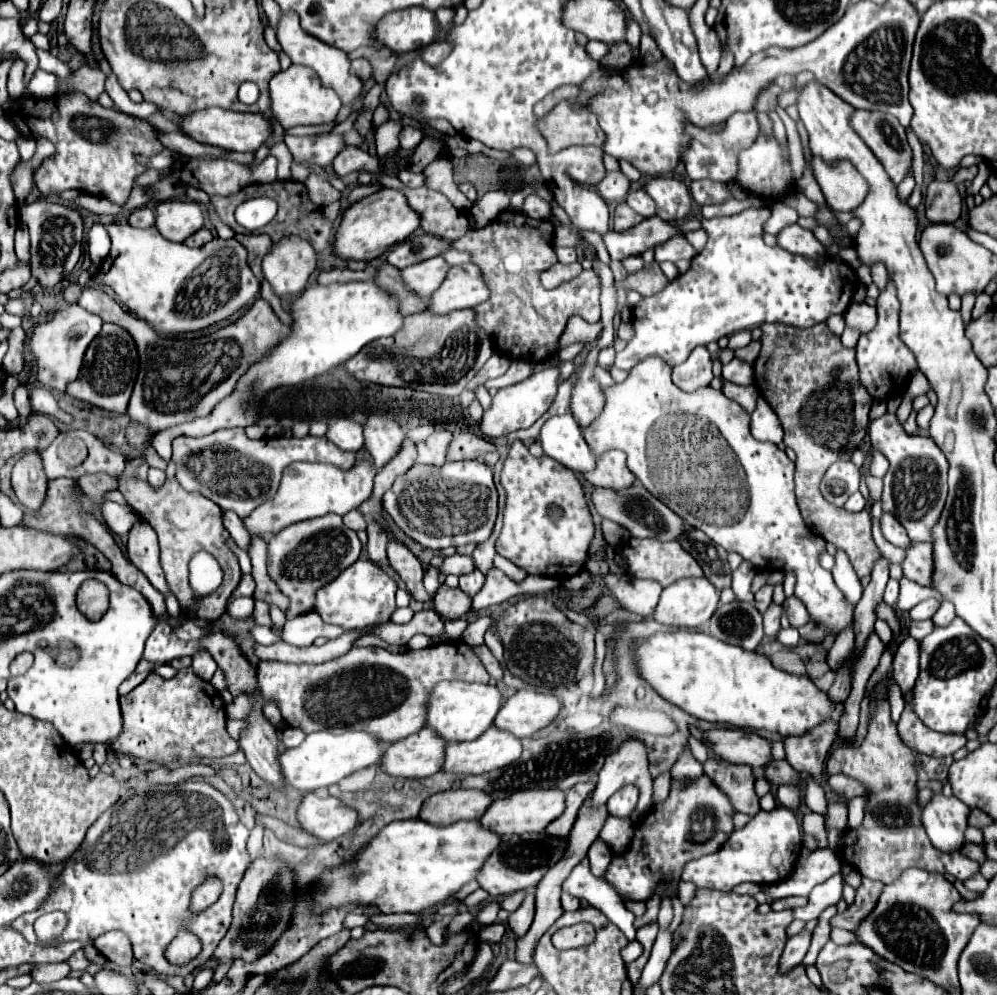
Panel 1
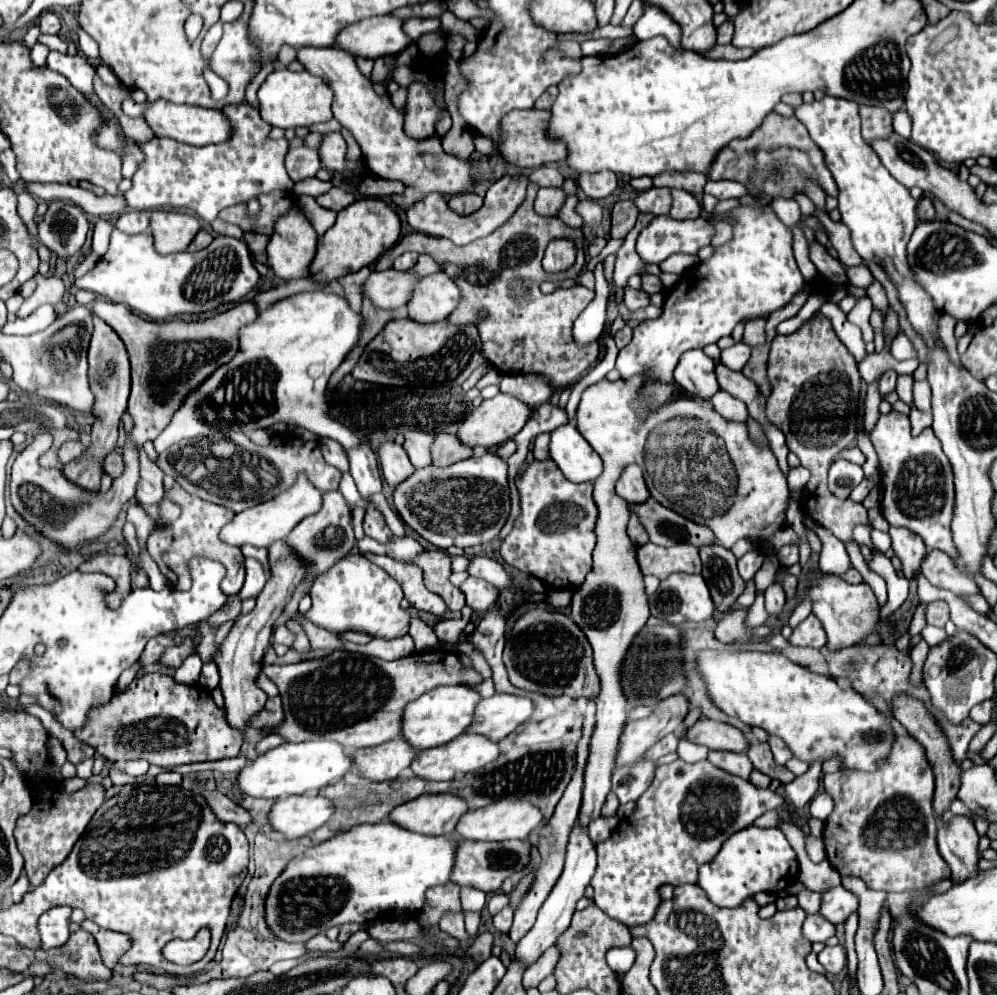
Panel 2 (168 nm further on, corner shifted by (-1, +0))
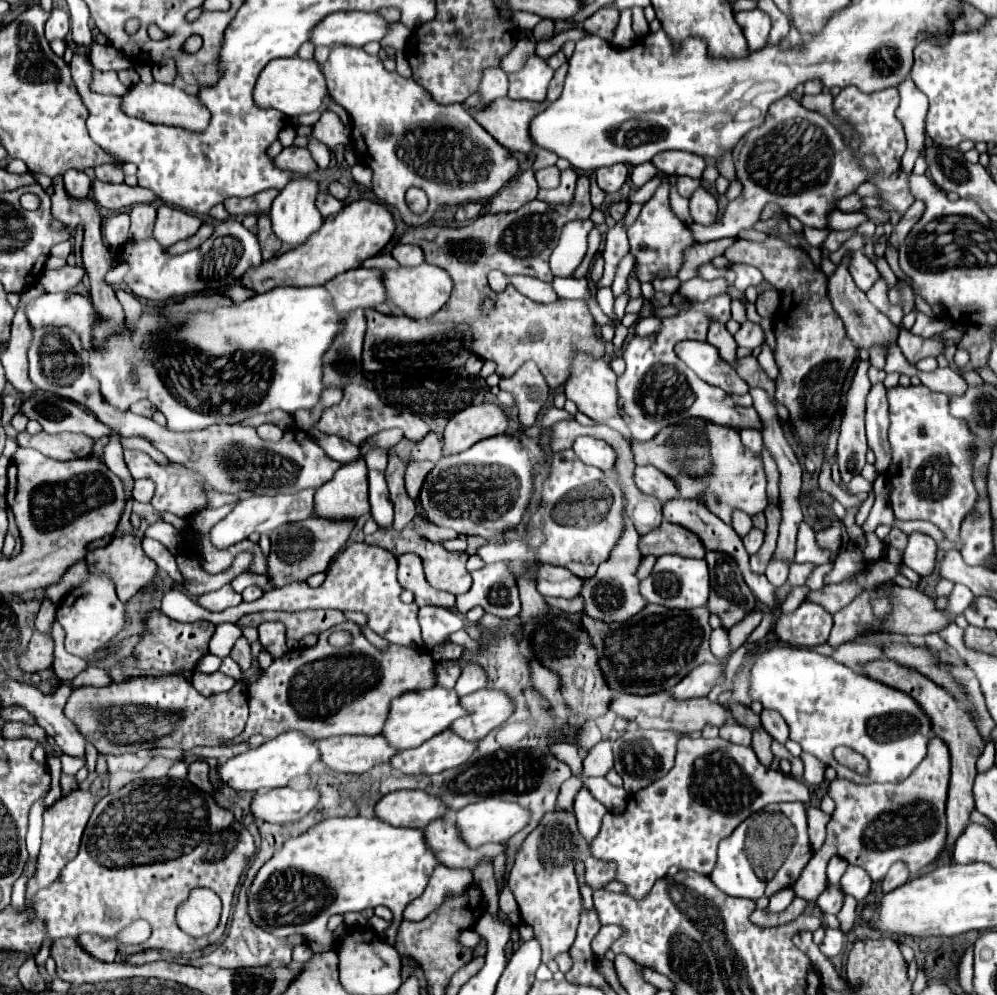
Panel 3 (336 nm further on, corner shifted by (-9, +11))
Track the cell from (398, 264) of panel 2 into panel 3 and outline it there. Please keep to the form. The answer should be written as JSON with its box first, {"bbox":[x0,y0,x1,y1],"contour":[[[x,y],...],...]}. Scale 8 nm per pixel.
{"bbox":[392,244,424,266],"contour":[[[396,244],[392,248],[392,256],[398,260],[400,266],[420,266],[424,262],[424,252],[412,244]]]}

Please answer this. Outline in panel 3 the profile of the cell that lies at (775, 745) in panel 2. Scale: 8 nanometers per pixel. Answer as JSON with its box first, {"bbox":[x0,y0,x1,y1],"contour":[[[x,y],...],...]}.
{"bbox":[760,708,788,744],"contour":[[[764,708],[764,710],[760,712],[760,720],[762,720],[762,728],[764,728],[774,740],[778,740],[780,744],[784,744],[784,742],[788,740],[788,726],[786,726],[786,722],[782,720],[782,716],[780,716],[778,712]]]}

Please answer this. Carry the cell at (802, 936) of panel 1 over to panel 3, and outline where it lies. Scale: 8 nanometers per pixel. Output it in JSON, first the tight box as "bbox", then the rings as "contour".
{"bbox":[816,884,844,914],"contour":[[[828,884],[826,890],[818,896],[816,904],[824,912],[828,912],[828,914],[838,914],[840,908],[842,908],[842,904],[844,904],[844,892],[842,892],[842,888],[834,886],[834,884]]]}

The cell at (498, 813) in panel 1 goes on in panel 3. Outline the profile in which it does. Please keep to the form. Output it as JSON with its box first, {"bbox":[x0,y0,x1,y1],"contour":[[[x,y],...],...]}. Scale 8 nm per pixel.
{"bbox":[456,798,530,848],"contour":[[[486,798],[468,804],[456,814],[456,828],[470,848],[488,842],[506,842],[530,820],[530,812],[514,802]]]}

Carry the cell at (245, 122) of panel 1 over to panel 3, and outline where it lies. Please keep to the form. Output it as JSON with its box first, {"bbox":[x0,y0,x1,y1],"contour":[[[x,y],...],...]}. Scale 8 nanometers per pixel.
{"bbox":[122,80,210,132],"contour":[[[156,80],[152,84],[144,84],[144,82],[134,84],[126,92],[126,96],[122,98],[122,112],[126,112],[128,116],[142,118],[142,120],[152,122],[152,124],[182,126],[182,128],[190,128],[194,132],[204,130],[210,122],[210,112],[198,102],[198,98],[194,94],[184,92],[176,84],[162,84],[162,82],[156,82]]]}

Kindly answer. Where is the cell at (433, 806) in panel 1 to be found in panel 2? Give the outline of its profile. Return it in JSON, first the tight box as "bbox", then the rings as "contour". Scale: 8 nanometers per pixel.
{"bbox":[392,793,468,835],"contour":[[[430,793],[412,799],[392,811],[392,821],[424,835],[446,835],[468,811],[468,803],[456,793]]]}

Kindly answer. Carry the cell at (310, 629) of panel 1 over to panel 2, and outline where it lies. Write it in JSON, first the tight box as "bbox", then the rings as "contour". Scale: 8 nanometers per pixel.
{"bbox":[274,625,296,647],"contour":[[[280,625],[280,627],[276,629],[276,633],[274,633],[274,643],[282,643],[282,645],[286,645],[286,647],[292,647],[294,639],[296,639],[296,635],[294,635],[290,629],[286,629],[284,625]]]}

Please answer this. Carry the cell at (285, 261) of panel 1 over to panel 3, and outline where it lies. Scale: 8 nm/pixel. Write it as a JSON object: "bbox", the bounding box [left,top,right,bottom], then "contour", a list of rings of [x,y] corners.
{"bbox":[270,176,324,248],"contour":[[[298,176],[298,178],[290,180],[290,184],[286,184],[286,188],[280,190],[280,194],[276,196],[276,200],[272,202],[270,220],[272,220],[274,234],[284,244],[288,244],[290,248],[296,248],[298,244],[304,244],[308,240],[308,236],[312,232],[316,232],[322,226],[322,222],[324,222],[322,214],[314,206],[316,194],[318,194],[318,182],[312,180],[312,178],[306,178],[306,176]]]}

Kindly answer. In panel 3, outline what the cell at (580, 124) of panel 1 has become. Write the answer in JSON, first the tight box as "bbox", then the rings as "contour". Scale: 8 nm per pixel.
{"bbox":[470,98,546,152],"contour":[[[498,98],[486,108],[470,108],[470,114],[504,148],[512,152],[530,152],[534,144],[530,140],[528,126],[530,120],[544,108],[546,104],[538,102]]]}

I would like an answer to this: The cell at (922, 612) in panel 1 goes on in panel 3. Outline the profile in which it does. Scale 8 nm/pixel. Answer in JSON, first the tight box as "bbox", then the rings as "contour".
{"bbox":[946,584,976,614],"contour":[[[956,584],[952,594],[950,594],[950,602],[948,602],[946,610],[952,612],[952,614],[962,614],[974,602],[974,598],[976,596],[970,592],[970,588],[966,588],[962,584]]]}

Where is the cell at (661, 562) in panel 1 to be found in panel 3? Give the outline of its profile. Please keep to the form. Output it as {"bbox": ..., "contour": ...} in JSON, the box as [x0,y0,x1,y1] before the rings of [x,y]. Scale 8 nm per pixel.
{"bbox":[638,520,706,558],"contour":[[[664,520],[656,530],[640,536],[638,548],[642,554],[654,556],[678,554],[688,558],[704,558],[706,554],[702,542],[698,540],[698,536],[694,536],[694,532],[678,524],[670,524],[668,520]]]}

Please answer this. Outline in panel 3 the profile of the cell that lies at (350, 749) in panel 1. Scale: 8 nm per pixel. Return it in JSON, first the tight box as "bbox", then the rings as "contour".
{"bbox":[218,732,320,792],"contour":[[[286,732],[274,740],[264,742],[258,748],[250,748],[244,754],[238,754],[224,764],[218,766],[220,780],[236,792],[258,792],[264,788],[278,788],[286,786],[290,778],[306,774],[310,764],[320,760],[320,752],[314,740],[306,738],[300,732]]]}

